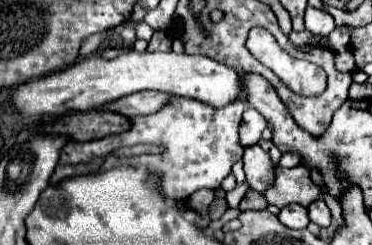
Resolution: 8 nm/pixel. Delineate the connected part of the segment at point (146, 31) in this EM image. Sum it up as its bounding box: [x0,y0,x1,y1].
[130,20,154,42]

